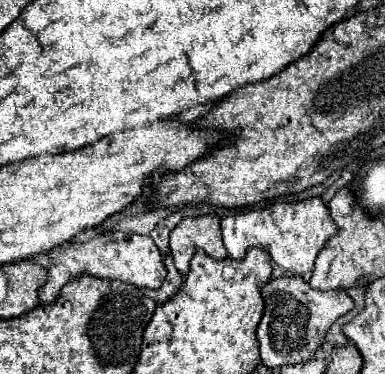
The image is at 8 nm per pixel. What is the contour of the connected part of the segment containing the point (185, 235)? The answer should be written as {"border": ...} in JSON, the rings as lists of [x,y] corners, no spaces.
{"border":[[[188,217],[182,219],[170,233],[170,255],[174,257],[174,265],[184,277],[188,273],[188,265],[192,255],[204,249],[206,255],[214,259],[228,257],[224,251],[222,235],[220,235],[220,219],[218,217]]]}

